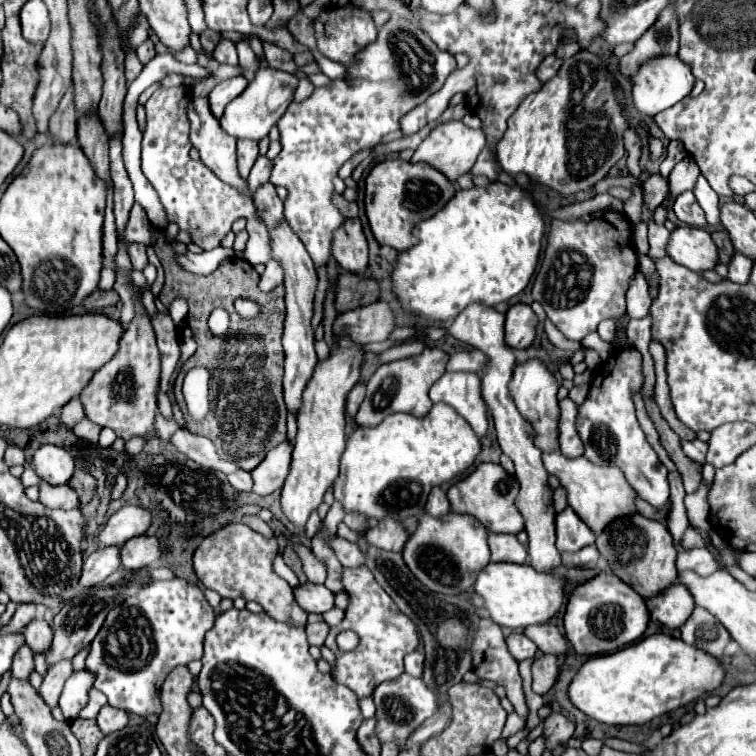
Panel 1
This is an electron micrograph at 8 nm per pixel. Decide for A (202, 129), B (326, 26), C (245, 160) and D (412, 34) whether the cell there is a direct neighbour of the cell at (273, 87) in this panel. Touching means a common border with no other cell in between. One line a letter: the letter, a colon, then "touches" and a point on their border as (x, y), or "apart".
A: touches (225, 131)
B: apart
C: touches (247, 139)
D: touches (284, 113)

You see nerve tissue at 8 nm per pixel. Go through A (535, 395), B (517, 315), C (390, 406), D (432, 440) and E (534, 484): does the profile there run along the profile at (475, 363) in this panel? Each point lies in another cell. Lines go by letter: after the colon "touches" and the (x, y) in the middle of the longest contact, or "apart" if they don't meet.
A: apart
B: apart
C: touches (447, 361)
D: apart
E: touches (483, 353)

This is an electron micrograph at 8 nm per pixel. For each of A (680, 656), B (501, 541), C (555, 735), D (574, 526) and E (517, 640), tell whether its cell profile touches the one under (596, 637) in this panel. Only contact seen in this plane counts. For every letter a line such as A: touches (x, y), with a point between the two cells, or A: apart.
A: touches (617, 650)
B: apart
C: apart
D: apart
E: apart

